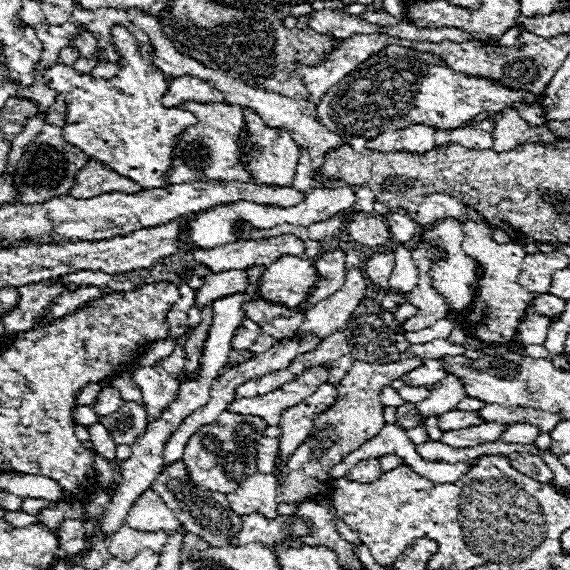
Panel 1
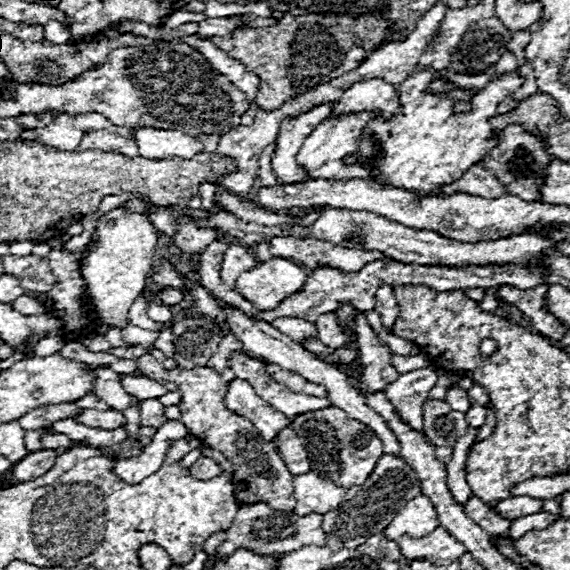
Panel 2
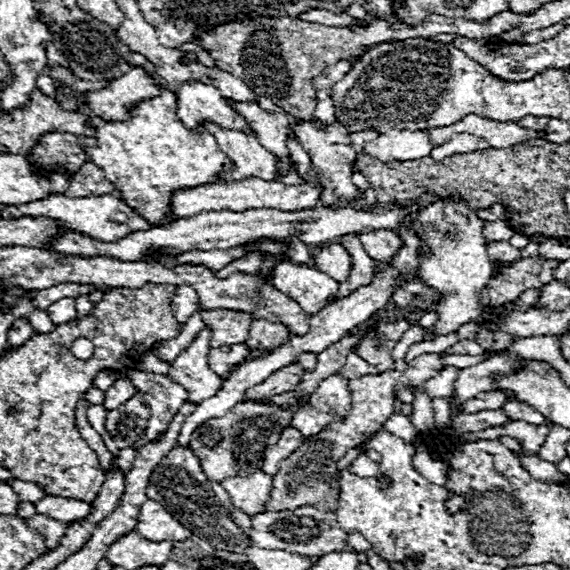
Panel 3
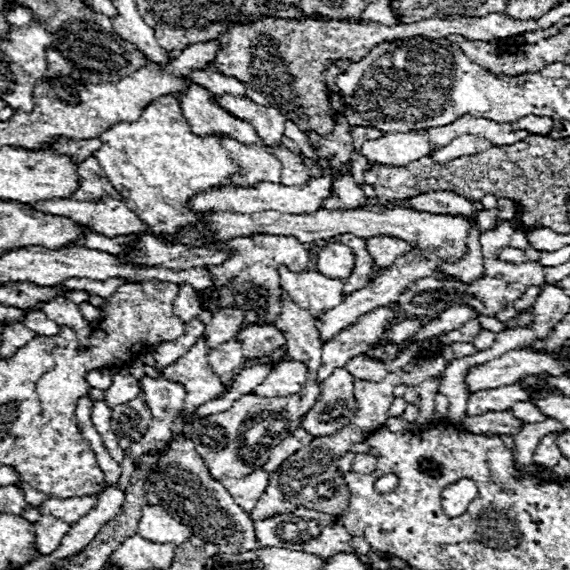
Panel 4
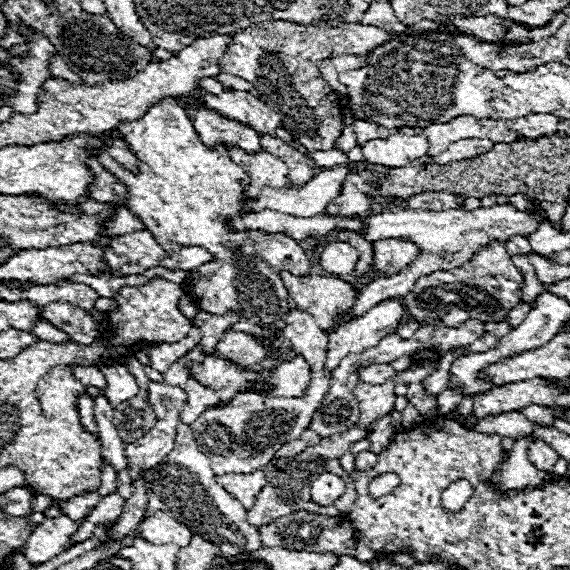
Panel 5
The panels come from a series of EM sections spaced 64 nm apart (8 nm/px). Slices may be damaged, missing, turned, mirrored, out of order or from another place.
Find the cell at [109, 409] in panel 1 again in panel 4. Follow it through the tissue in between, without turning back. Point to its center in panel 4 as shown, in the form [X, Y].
[124, 388]

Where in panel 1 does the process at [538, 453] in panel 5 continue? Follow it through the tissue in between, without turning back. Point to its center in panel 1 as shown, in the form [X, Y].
[566, 438]

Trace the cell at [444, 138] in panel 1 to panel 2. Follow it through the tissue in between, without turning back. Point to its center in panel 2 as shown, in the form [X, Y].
[105, 141]

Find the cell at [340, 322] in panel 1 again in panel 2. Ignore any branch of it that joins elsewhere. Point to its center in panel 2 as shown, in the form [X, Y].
[209, 261]

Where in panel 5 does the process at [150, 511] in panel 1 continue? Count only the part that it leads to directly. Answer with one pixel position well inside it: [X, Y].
[161, 528]

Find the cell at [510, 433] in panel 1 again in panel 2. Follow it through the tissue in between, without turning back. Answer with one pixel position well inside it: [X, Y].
[53, 441]

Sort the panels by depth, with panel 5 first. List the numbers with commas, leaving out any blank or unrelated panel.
5, 4, 3, 2, 1

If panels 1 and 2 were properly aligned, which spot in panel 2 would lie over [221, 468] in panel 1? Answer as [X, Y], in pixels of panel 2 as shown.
[348, 468]

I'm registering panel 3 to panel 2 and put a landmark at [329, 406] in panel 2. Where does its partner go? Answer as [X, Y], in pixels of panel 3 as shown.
[240, 406]

